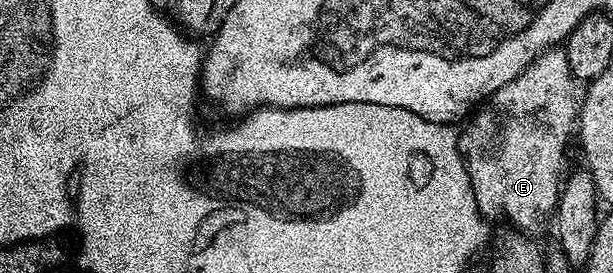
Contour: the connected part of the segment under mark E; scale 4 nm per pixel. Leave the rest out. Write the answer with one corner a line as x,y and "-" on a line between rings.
565,47
547,48
524,71
516,74
512,82
493,92
465,121
466,129
461,129
458,149
462,152
468,178
472,182
476,206
487,221
507,220
511,229
523,234
535,234
541,230
545,220
547,223
554,205
558,203
560,181
564,176
562,159
566,156
566,143
570,140
570,132
572,136
580,108
579,97
574,97
574,87
576,81
568,66

